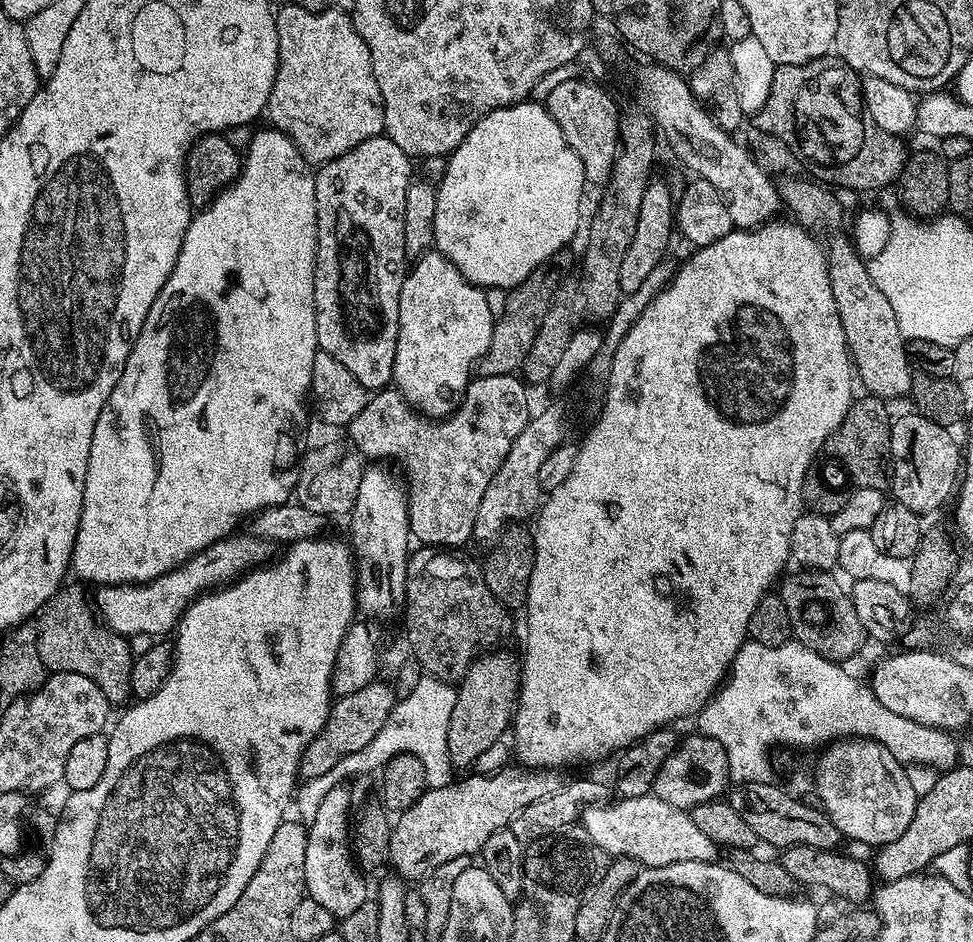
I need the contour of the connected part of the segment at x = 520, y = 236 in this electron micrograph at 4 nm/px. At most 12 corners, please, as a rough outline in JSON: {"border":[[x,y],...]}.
{"border":[[540,102],[447,157],[435,251],[517,288],[581,231],[582,162]]}

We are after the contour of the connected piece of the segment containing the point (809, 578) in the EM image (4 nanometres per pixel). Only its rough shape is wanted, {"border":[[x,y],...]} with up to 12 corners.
{"border":[[832,572],[785,575],[793,639],[848,661],[866,641]]}

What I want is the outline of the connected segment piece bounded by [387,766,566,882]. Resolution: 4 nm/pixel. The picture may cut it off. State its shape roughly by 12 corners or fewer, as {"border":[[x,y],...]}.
{"border":[[512,767],[429,788],[392,824],[395,875],[419,882],[566,783]]}

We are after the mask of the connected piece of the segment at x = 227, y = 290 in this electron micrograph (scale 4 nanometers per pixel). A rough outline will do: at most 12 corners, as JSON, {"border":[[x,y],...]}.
{"border":[[277,128],[193,215],[90,442],[73,573],[289,503],[316,177]]}

